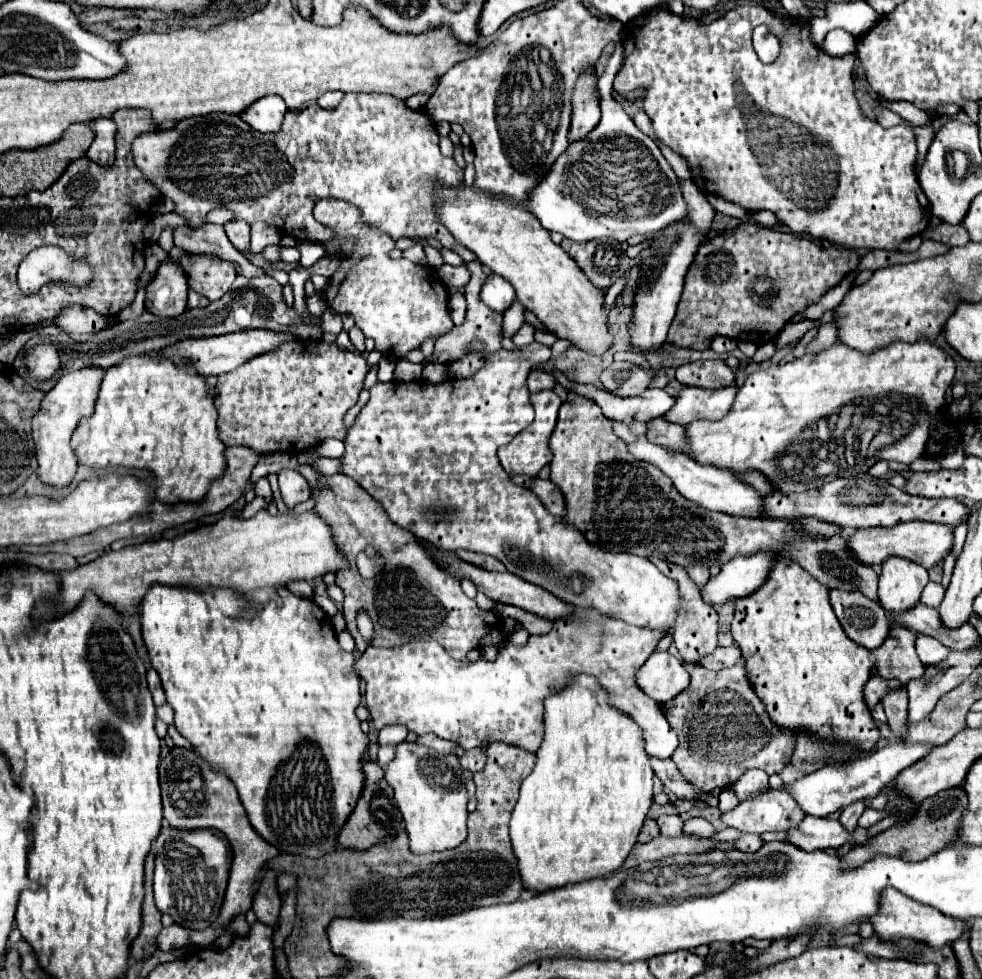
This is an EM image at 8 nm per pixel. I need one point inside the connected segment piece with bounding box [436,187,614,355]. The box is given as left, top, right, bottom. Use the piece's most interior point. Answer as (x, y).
(504, 237)

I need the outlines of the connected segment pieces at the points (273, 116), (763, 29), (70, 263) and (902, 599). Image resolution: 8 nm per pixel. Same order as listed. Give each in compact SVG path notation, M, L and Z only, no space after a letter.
M268 95L252 103L250 109L244 109L240 117L260 133L276 133L282 127L284 113L286 113L286 103L282 101L282 97Z
M764 24L754 29L754 49L762 63L772 63L780 55L780 39Z
M42 245L26 255L18 269L18 285L24 293L36 293L48 283L86 287L94 273L86 259L74 259L58 245Z
M888 557L882 565L878 601L890 613L904 613L918 605L920 593L928 583L928 571L902 557Z

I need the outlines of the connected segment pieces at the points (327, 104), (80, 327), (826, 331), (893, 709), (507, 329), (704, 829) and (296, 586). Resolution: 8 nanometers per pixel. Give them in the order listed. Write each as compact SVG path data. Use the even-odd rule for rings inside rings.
M328 91L320 97L318 105L324 109L336 109L336 105L340 105L344 94L340 91Z
M74 305L64 309L60 317L54 319L54 323L66 333L98 333L100 329L106 329L112 323L112 319L100 317L94 309Z
M832 323L822 325L816 333L816 337L806 345L806 353L820 353L836 343L836 327Z
M906 689L892 691L882 697L882 705L888 717L888 727L896 737L904 737L904 729L908 729L908 695Z
M514 303L508 311L504 311L504 321L502 321L504 337L510 339L522 325L524 325L524 307L520 303Z
M690 819L684 823L684 833L696 833L700 837L714 837L718 831L704 819Z
M292 581L292 585L286 585L294 595L298 597L306 597L306 599L312 599L312 585L308 581Z

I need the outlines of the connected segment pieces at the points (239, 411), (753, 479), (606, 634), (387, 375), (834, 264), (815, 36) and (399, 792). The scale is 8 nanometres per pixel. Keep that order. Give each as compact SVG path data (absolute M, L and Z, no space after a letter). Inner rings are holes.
M300 339L280 343L276 349L262 353L238 369L218 377L216 387L220 389L220 395L214 399L214 405L218 409L220 439L224 445L244 445L256 453L302 453L320 445L320 441L328 437L344 441L348 433L344 415L356 405L368 371L370 365L358 351L346 351L336 343Z
M752 471L752 473L746 473L746 475L736 475L738 479L742 479L742 481L746 481L746 483L750 483L754 489L758 489L762 495L768 495L768 493L772 493L772 485L770 485L770 481L764 477L764 475L760 475L760 473L756 473L756 471Z
M576 607L568 617L554 621L554 627L546 635L530 635L524 645L516 645L512 641L504 643L498 649L494 661L486 661L484 657L476 661L468 659L452 659L436 641L414 641L400 647L384 649L384 647L368 647L360 659L354 663L354 671L366 681L366 707L370 711L372 723L376 729L384 725L406 725L408 731L416 735L436 733L442 739L454 741L464 749L484 747L484 743L506 743L520 747L528 753L536 753L542 737L544 737L544 699L558 693L568 681L580 673L594 675L600 687L610 693L610 705L632 717L642 729L644 749L650 757L668 759L676 749L676 733L668 725L660 705L644 695L634 681L636 671L642 663L654 653L658 641L664 633L654 629L640 629L634 625L626 625L620 619L608 617L598 609L580 609Z
M383 356L379 362L381 364L381 381L389 382L393 380L393 374L397 359Z
M742 223L704 241L696 253L700 267L686 275L684 293L668 341L674 347L710 349L714 337L752 341L764 345L800 313L808 301L818 301L860 263L860 253L846 247L818 247L814 241L794 237L758 223ZM692 325L694 331L684 331Z
M866 1L852 3L826 3L826 17L814 17L810 21L810 37L816 45L822 45L828 31L842 27L854 37L864 35L878 21L878 13Z
M402 741L398 743L396 759L384 771L388 785L394 789L394 799L400 807L404 829L408 833L408 843L412 853L432 853L458 847L466 837L468 819L468 793L466 787L458 787L462 767L456 755L442 755L418 743Z

